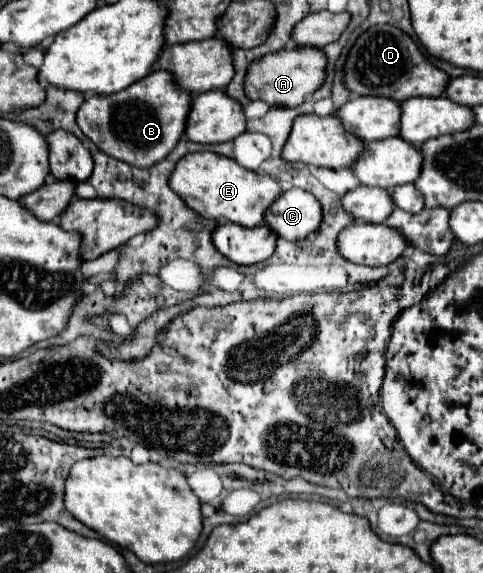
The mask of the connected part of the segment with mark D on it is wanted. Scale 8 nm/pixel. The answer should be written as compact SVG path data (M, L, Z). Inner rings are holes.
M373 26L359 36L345 64L345 86L359 96L387 96L399 102L413 96L441 96L449 76L433 66L429 58L395 26Z

